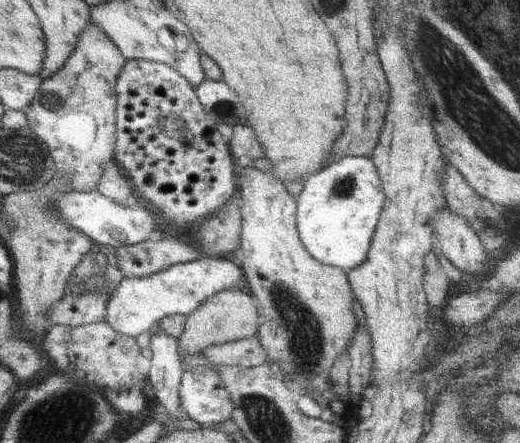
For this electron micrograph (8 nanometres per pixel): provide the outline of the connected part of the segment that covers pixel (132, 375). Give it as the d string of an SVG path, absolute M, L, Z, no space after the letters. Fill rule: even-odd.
M104 320L70 328L70 339L68 339L66 348L70 365L83 370L86 375L96 373L96 379L89 381L89 384L102 392L106 389L114 392L130 390L136 386L134 382L140 382L138 388L143 390L146 375L142 375L136 366L136 357L141 353L141 350L136 339L116 333Z

